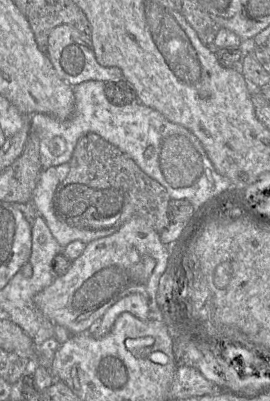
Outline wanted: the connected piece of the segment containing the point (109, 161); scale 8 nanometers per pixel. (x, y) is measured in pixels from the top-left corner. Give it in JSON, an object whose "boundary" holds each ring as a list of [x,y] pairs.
{"boundary":[[[96,133],[83,134],[69,161],[69,173],[58,185],[53,197],[56,217],[71,227],[82,230],[120,229],[128,220],[142,217],[158,233],[170,224],[166,189],[146,175],[119,148]]]}

